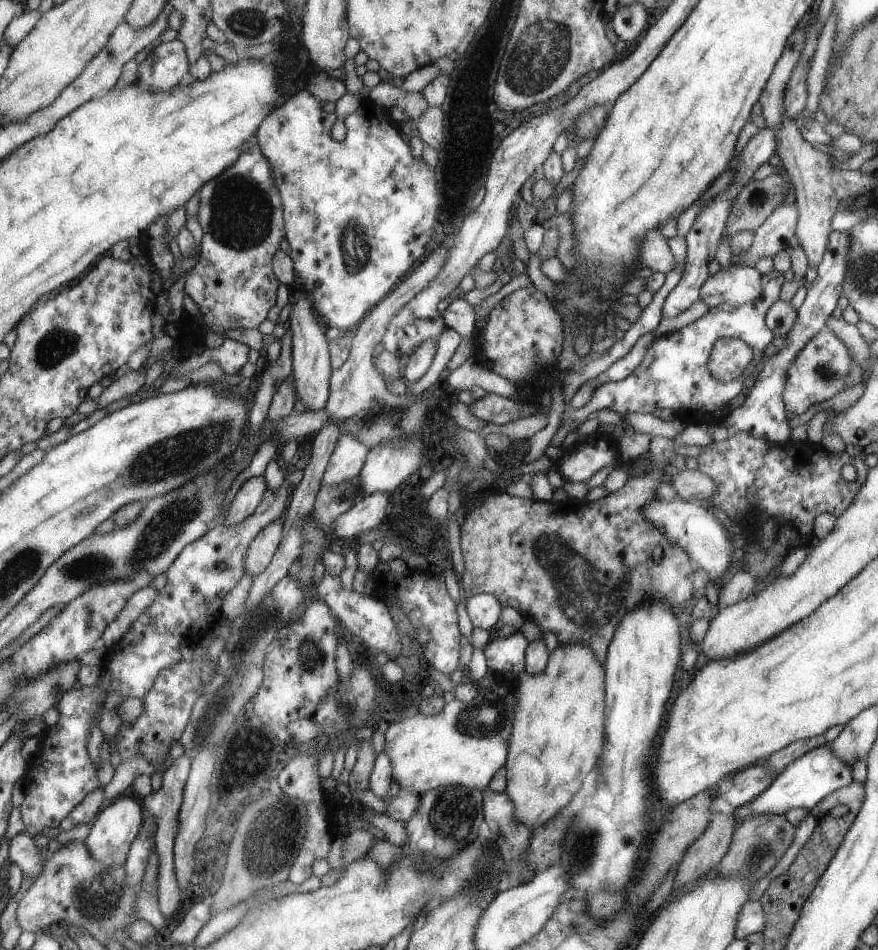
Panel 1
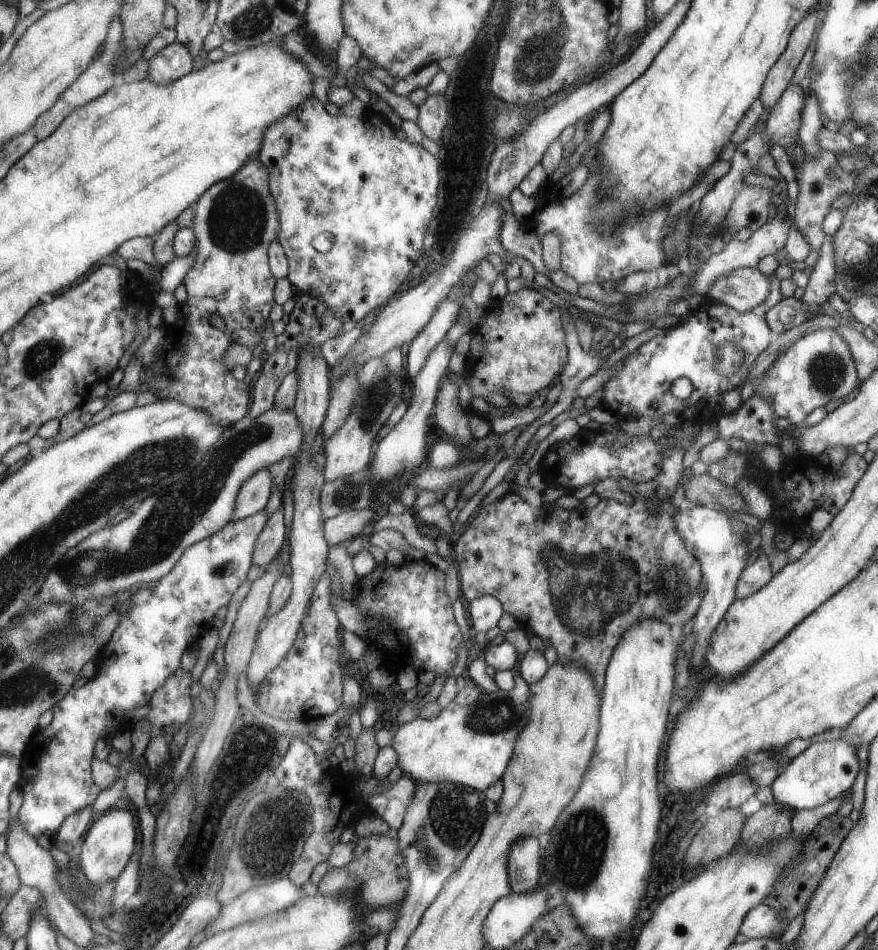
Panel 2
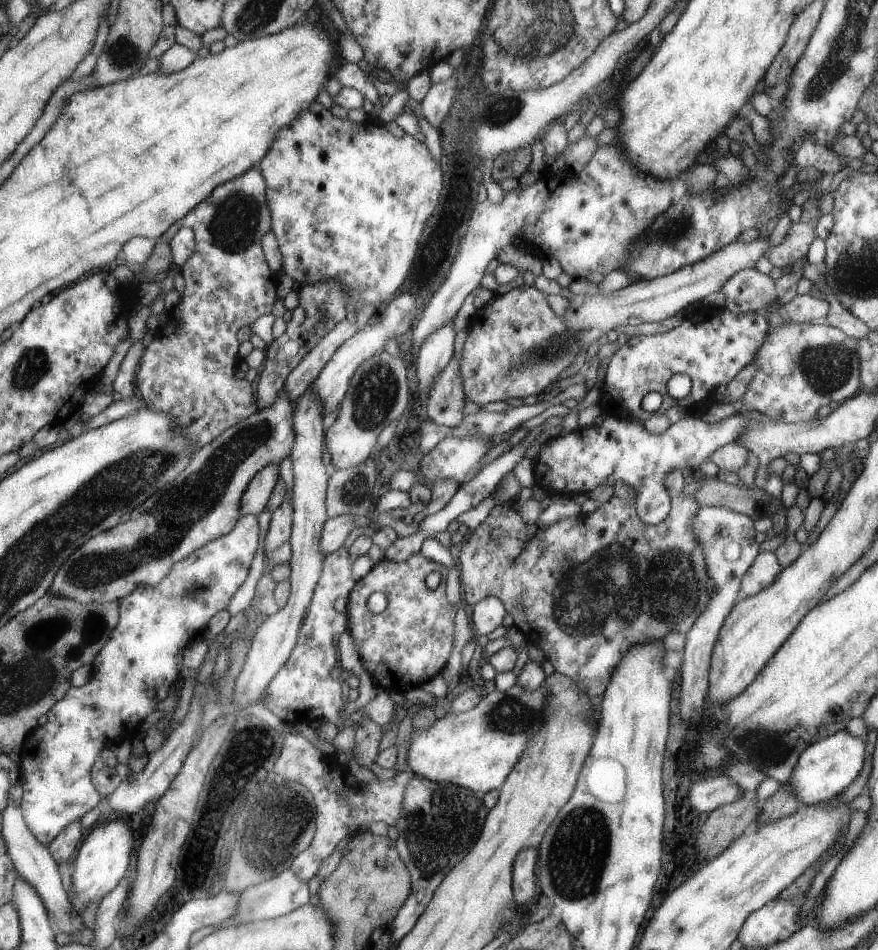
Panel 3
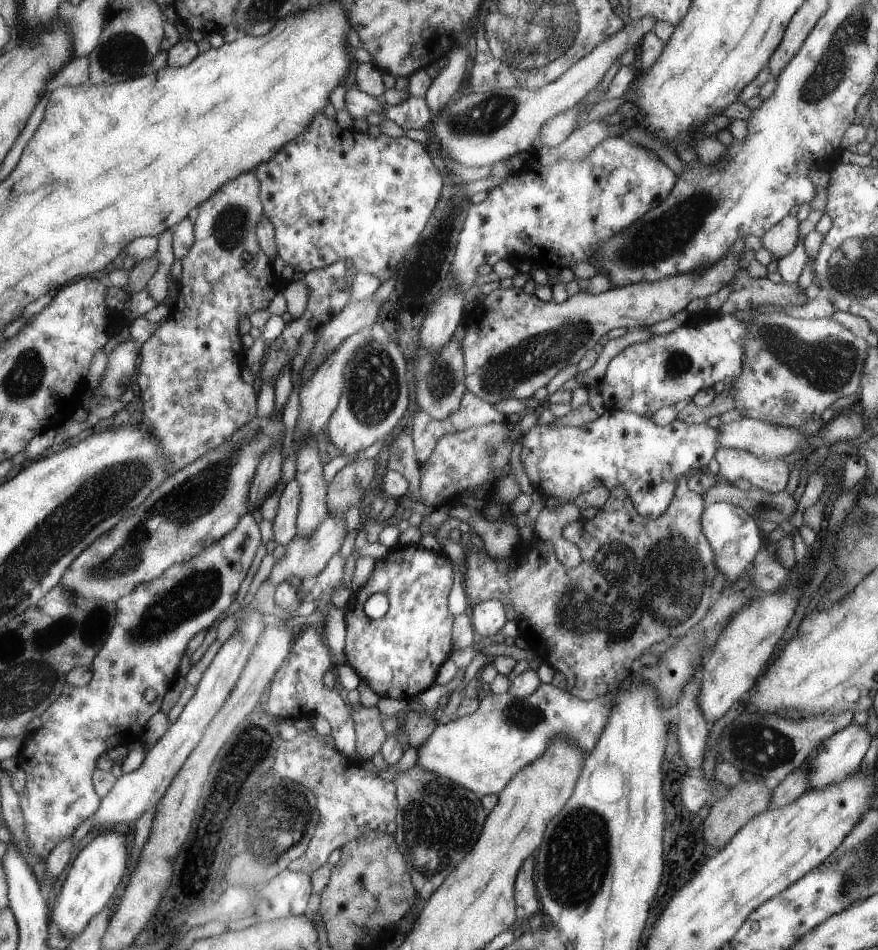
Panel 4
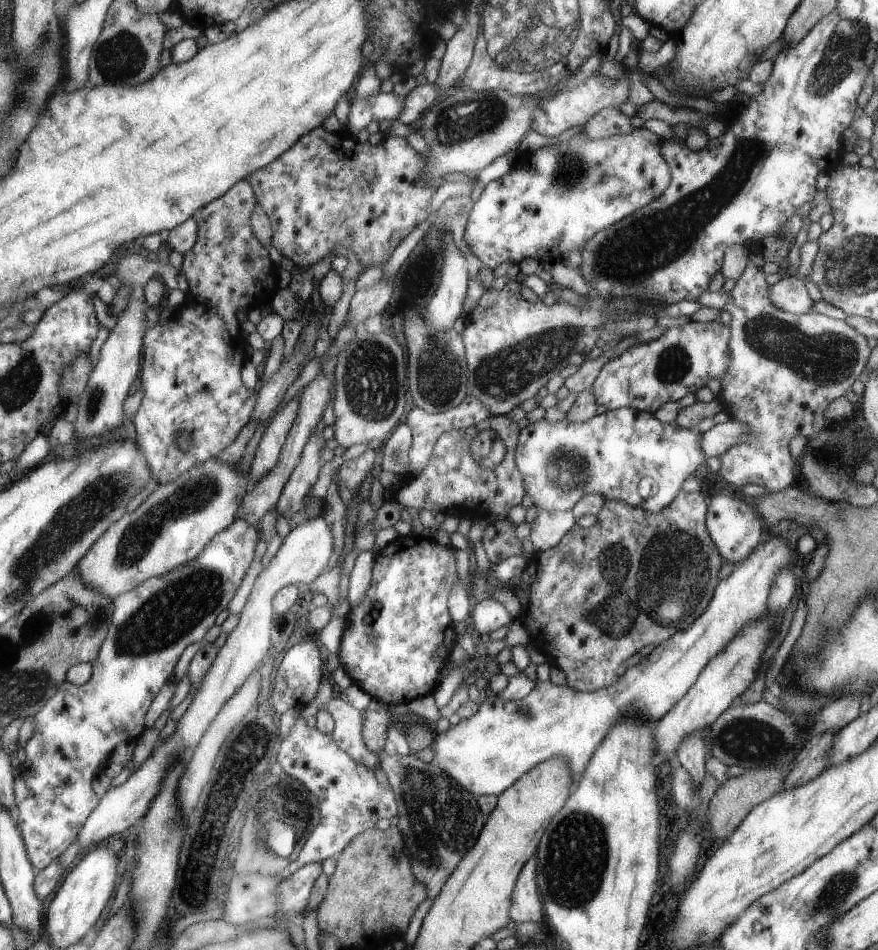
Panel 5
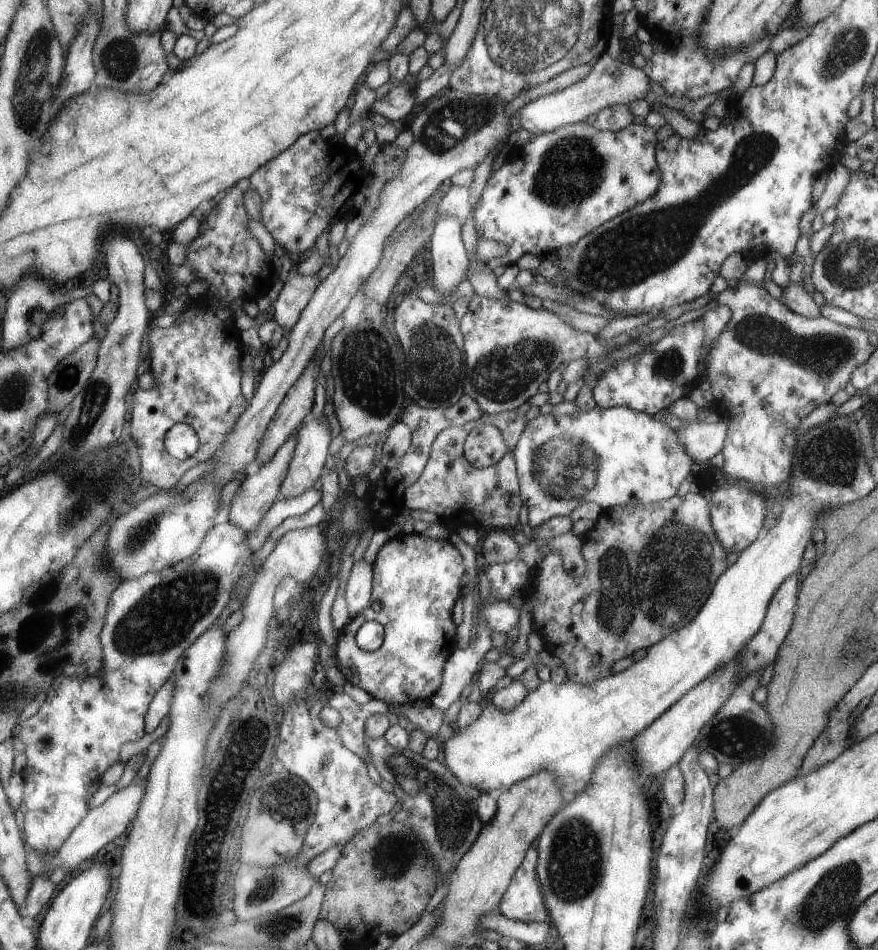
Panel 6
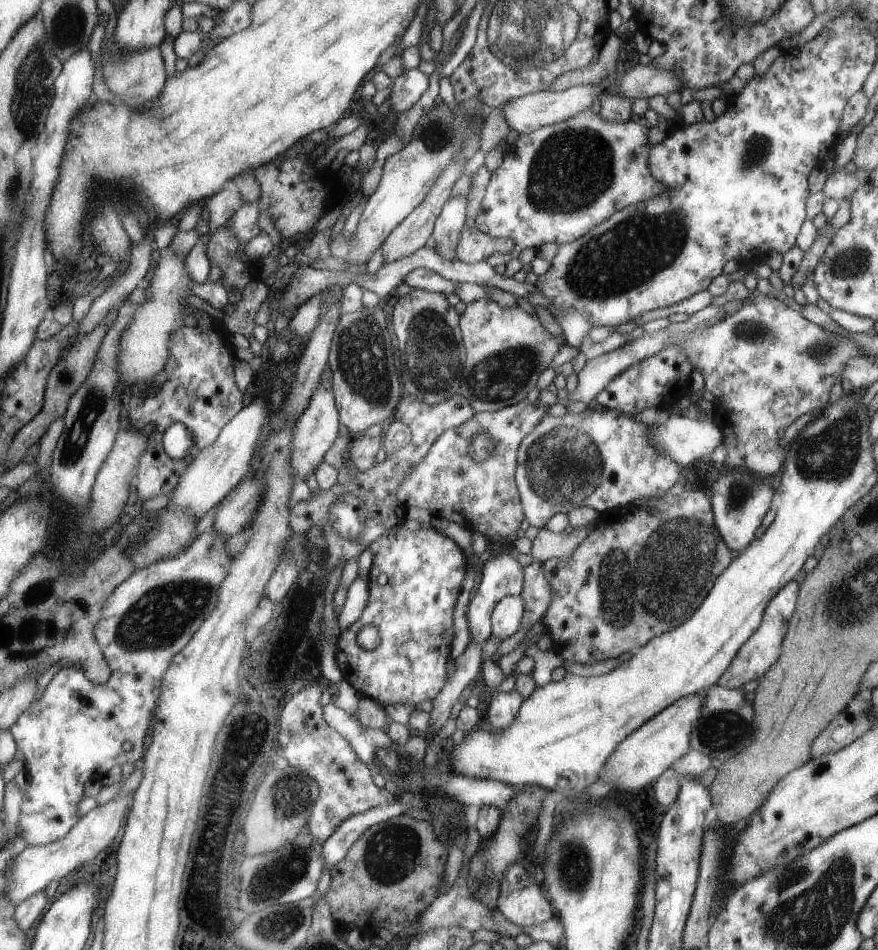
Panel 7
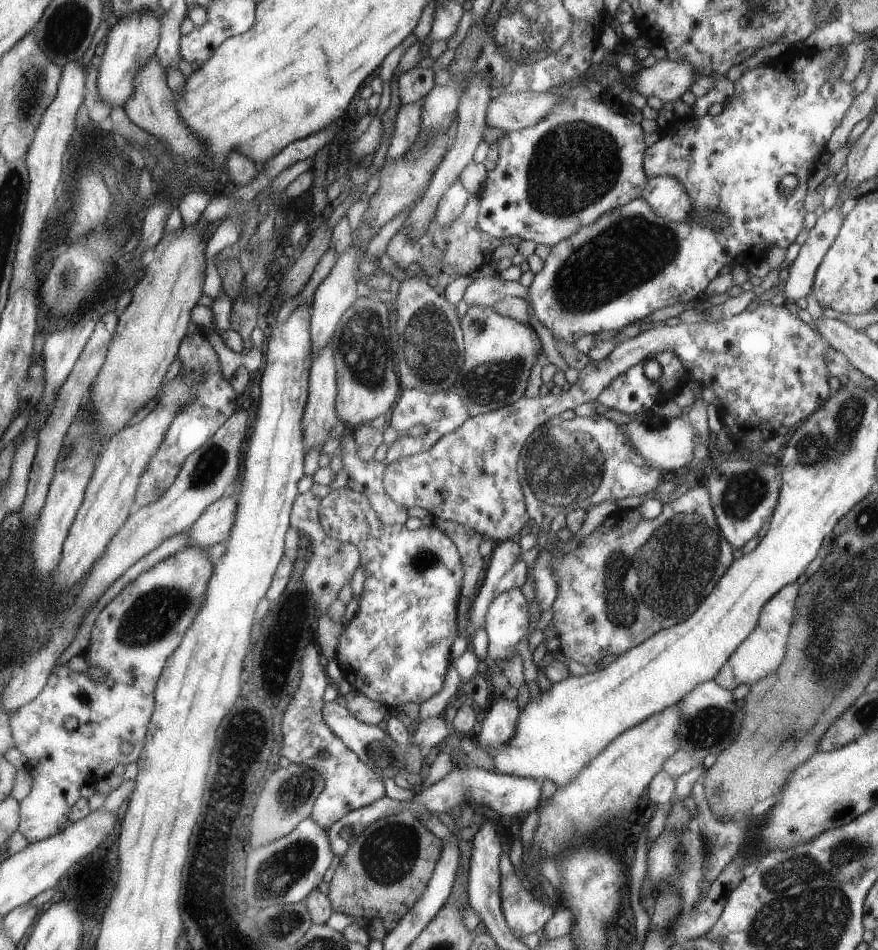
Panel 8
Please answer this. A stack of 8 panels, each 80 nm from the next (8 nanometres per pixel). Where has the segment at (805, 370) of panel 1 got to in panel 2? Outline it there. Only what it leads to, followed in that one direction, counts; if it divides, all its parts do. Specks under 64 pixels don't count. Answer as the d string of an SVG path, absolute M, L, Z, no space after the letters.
M817 329L779 353L766 372L757 378L753 393L767 399L777 417L798 425L813 408L827 404L829 398L845 398L857 386L857 377L849 344L833 329Z

